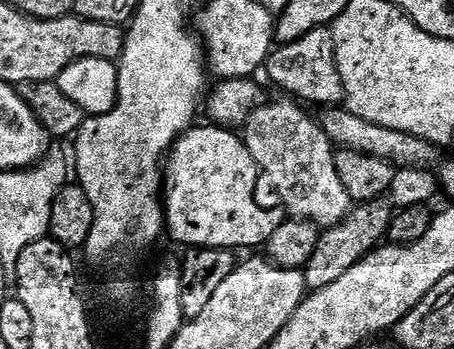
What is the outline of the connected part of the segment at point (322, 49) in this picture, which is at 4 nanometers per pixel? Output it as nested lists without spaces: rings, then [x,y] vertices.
[[[325,27],[310,31],[306,35],[302,35],[302,39],[294,39],[294,43],[286,43],[285,45],[277,44],[267,59],[267,73],[269,79],[278,88],[285,89],[288,92],[285,94],[297,102],[307,103],[309,106],[320,105],[319,107],[343,106],[344,84],[342,83],[342,75],[338,75],[338,59],[334,51],[334,39],[332,38],[331,28]]]

